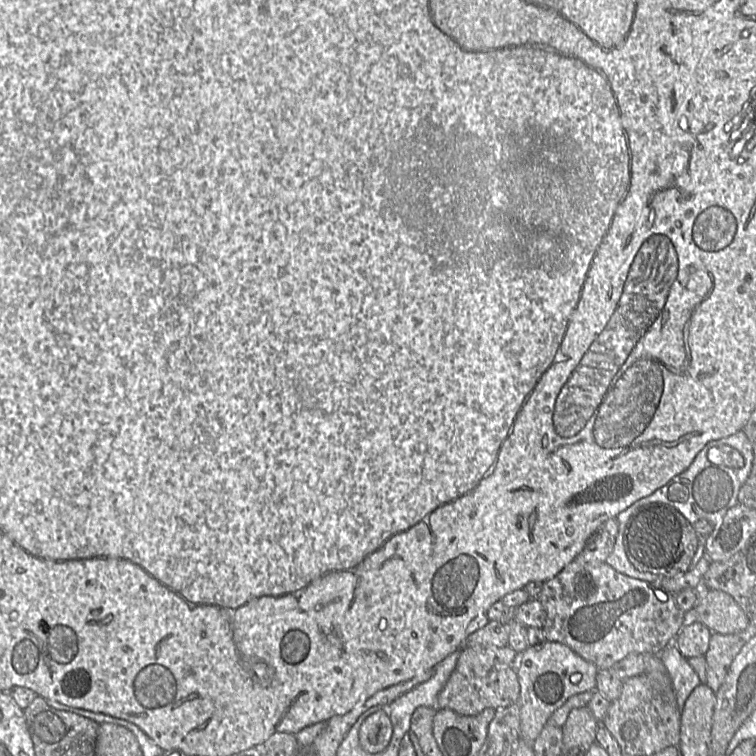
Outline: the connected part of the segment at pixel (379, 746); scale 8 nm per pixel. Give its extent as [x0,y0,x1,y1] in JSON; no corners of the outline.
[359,708,393,754]

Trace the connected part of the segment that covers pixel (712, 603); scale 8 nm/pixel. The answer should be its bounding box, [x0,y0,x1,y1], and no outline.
[695,589,750,634]

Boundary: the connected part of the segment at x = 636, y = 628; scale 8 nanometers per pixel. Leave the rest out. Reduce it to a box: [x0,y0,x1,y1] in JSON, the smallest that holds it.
[538,559,685,669]

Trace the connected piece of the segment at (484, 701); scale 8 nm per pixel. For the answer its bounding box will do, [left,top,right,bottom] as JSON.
[438,667,520,716]

